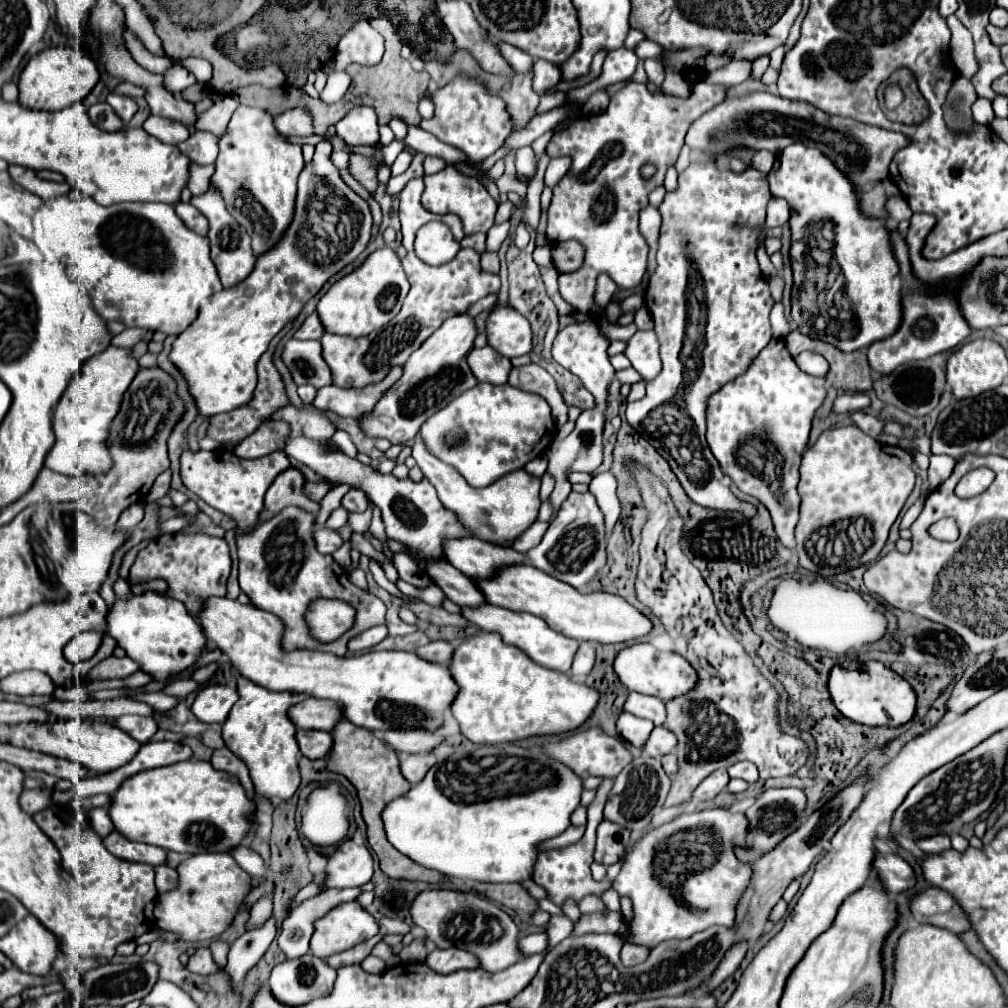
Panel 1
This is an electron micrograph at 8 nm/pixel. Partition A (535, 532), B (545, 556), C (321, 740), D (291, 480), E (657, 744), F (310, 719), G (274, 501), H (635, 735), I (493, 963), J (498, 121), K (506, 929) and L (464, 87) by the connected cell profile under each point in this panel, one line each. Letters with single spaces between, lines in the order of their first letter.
A
B
C
D G
E
F
H
I K
J L

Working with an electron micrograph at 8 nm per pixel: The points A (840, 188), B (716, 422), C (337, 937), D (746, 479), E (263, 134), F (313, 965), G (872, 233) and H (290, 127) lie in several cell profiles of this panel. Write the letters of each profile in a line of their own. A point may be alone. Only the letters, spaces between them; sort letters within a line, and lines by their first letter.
A G
B D
C
E
F
H

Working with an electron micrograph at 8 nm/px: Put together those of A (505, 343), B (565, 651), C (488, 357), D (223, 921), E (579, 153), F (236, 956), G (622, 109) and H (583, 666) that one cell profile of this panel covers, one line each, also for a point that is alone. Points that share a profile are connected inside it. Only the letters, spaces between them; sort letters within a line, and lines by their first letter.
A
B
C
D
E G
F
H

